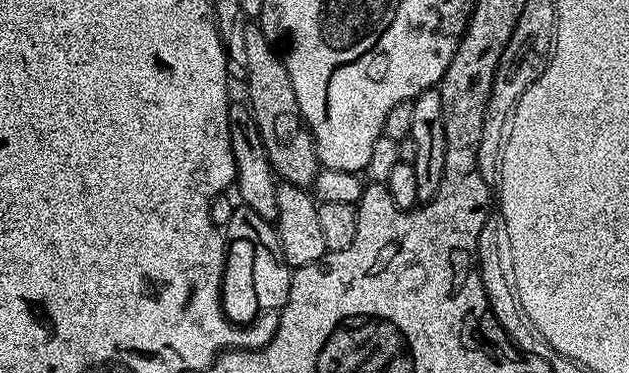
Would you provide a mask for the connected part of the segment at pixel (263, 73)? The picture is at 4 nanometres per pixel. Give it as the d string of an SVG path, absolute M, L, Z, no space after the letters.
M254 22L243 25L242 52L246 72L246 96L254 122L261 132L265 150L268 152L270 166L275 175L283 181L294 183L303 188L313 185L320 169L318 154L315 152L314 138L309 127L302 120L296 92L292 86L291 74L287 70L285 59L270 43L261 27Z

